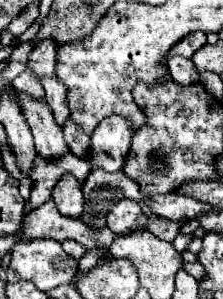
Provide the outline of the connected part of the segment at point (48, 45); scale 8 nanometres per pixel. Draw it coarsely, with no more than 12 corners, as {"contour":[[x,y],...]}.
{"contour":[[42,41],[30,53],[26,69],[40,79],[54,75],[56,45]]}

